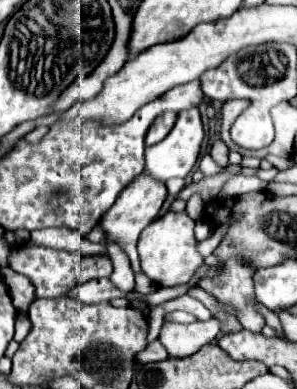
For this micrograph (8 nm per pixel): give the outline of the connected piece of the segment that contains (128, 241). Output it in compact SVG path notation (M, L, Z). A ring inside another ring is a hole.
M141 174L135 182L131 182L131 186L127 186L127 190L123 190L123 194L119 194L115 206L111 206L111 210L99 222L99 226L105 232L105 242L107 244L115 242L129 256L135 274L142 272L139 266L139 254L137 254L137 240L141 232L159 216L165 196L167 196L165 186L159 186L159 182L151 182L149 178L143 178Z

